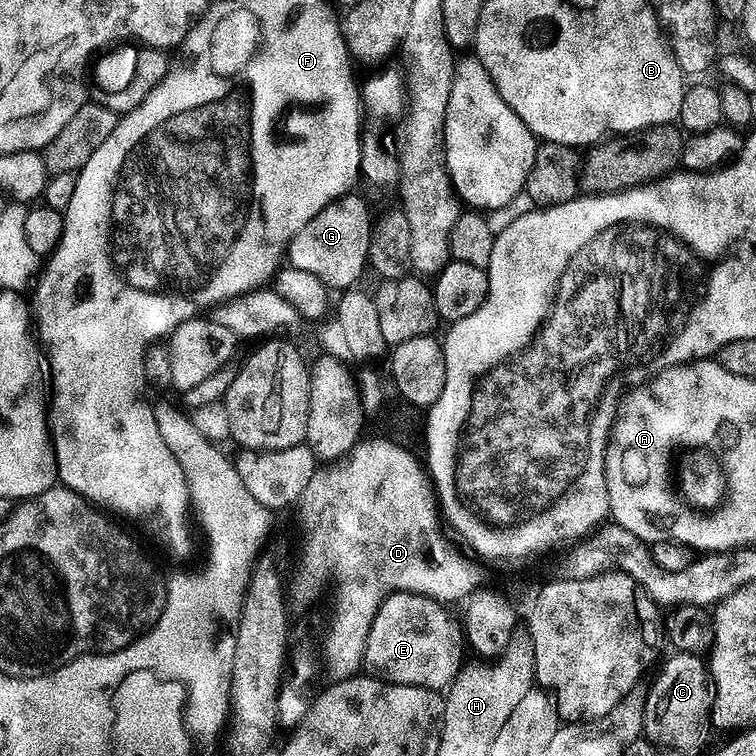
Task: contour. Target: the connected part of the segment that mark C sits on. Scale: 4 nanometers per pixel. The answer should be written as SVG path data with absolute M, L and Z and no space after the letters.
M673 651L671 655L661 666L652 688L647 689L643 735L669 750L700 748L704 735L710 732L710 673L695 652Z

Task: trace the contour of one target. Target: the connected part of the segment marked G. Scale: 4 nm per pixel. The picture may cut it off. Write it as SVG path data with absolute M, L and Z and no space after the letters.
M345 194L330 201L289 242L286 260L298 270L318 274L329 289L343 290L353 287L356 280L369 267L368 251L374 231L374 218L368 213L368 204L360 196Z

